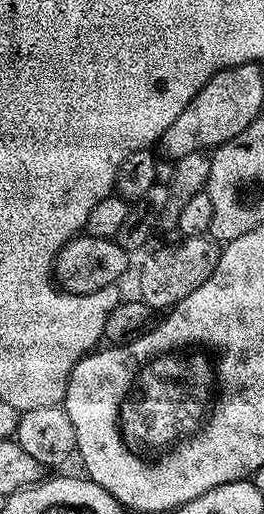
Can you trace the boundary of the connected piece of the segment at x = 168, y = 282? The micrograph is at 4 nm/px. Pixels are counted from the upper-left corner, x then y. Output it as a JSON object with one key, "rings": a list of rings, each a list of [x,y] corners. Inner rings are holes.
{"rings":[[[209,236],[189,237],[173,246],[165,246],[151,253],[139,270],[140,299],[152,310],[175,306],[189,293],[195,292],[213,274],[219,263],[220,245]]]}

